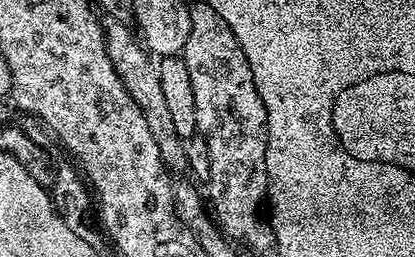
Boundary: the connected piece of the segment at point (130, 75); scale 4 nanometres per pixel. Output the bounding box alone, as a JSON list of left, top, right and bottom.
[104,19,188,175]

